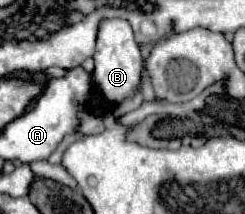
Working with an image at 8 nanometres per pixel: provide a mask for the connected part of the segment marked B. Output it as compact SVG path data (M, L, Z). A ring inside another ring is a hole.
M106 19L100 23L98 29L98 43L96 43L96 53L94 53L94 83L96 89L102 93L106 101L110 101L114 107L126 99L130 99L140 85L140 75L142 75L142 55L140 47L134 41L132 27L124 19Z

